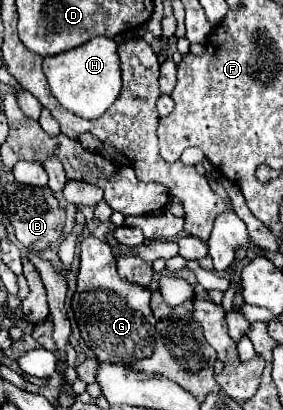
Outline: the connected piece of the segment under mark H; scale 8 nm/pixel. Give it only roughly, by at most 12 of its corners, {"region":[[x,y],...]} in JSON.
{"region":[[94,37],[44,59],[62,107],[98,119],[118,99],[118,45]]}

